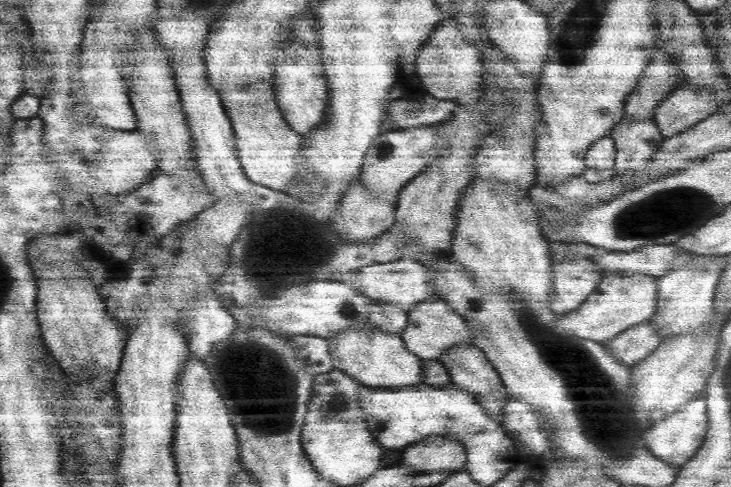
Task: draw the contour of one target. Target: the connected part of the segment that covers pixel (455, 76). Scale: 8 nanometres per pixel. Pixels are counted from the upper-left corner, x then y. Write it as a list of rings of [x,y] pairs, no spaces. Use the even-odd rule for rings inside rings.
[[[454,18],[442,19],[440,26],[432,32],[432,36],[426,40],[426,44],[418,52],[416,60],[416,72],[422,80],[422,86],[436,98],[454,100],[462,94],[476,92],[480,84],[480,50],[474,44],[468,44],[464,26],[458,24]]]

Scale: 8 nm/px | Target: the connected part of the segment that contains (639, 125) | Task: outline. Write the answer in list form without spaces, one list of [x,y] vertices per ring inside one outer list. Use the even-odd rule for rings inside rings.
[[[622,120],[611,132],[611,138],[616,140],[615,175],[626,174],[629,170],[641,168],[648,162],[652,150],[656,146],[644,146],[646,142],[660,144],[664,135],[658,125],[650,120]]]

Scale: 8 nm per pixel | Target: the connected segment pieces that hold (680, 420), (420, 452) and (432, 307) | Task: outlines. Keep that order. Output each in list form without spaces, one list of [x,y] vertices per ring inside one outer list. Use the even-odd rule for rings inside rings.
[[[693,398],[678,412],[669,415],[664,422],[656,422],[644,432],[644,447],[656,458],[679,469],[698,452],[708,432],[708,418],[706,418],[706,400]]]
[[[435,434],[423,438],[404,452],[404,464],[421,471],[463,470],[467,452],[459,438]]]
[[[438,298],[435,300],[424,299],[420,304],[415,304],[407,312],[407,325],[401,330],[400,335],[405,342],[405,347],[421,359],[437,359],[449,347],[458,343],[472,344],[471,328],[467,322],[452,308],[446,310],[447,302]]]

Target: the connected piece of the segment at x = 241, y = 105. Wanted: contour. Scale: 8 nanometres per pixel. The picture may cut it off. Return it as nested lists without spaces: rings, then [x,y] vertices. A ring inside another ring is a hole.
[[[273,74],[266,82],[238,84],[232,90],[220,92],[220,100],[224,102],[231,127],[234,128],[237,157],[242,162],[243,174],[255,184],[284,191],[292,184],[292,179],[296,178],[296,154],[300,150],[303,135],[294,132],[292,126],[280,116],[273,84]]]

